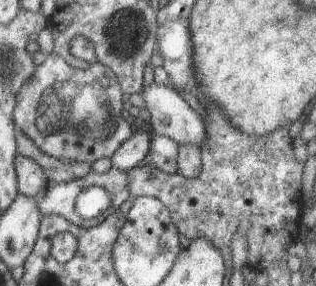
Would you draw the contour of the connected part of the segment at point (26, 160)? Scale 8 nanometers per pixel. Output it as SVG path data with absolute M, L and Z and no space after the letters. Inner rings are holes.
M21 154L16 161L16 166L20 177L21 194L41 197L53 185L45 173L45 168L35 157L30 158Z

